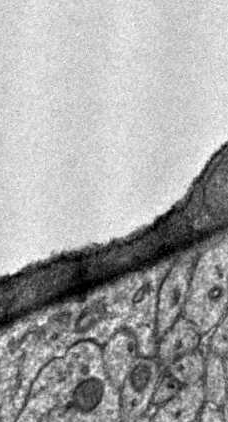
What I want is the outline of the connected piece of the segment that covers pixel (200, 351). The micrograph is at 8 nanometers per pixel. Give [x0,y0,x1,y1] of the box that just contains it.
[165,347,205,385]

